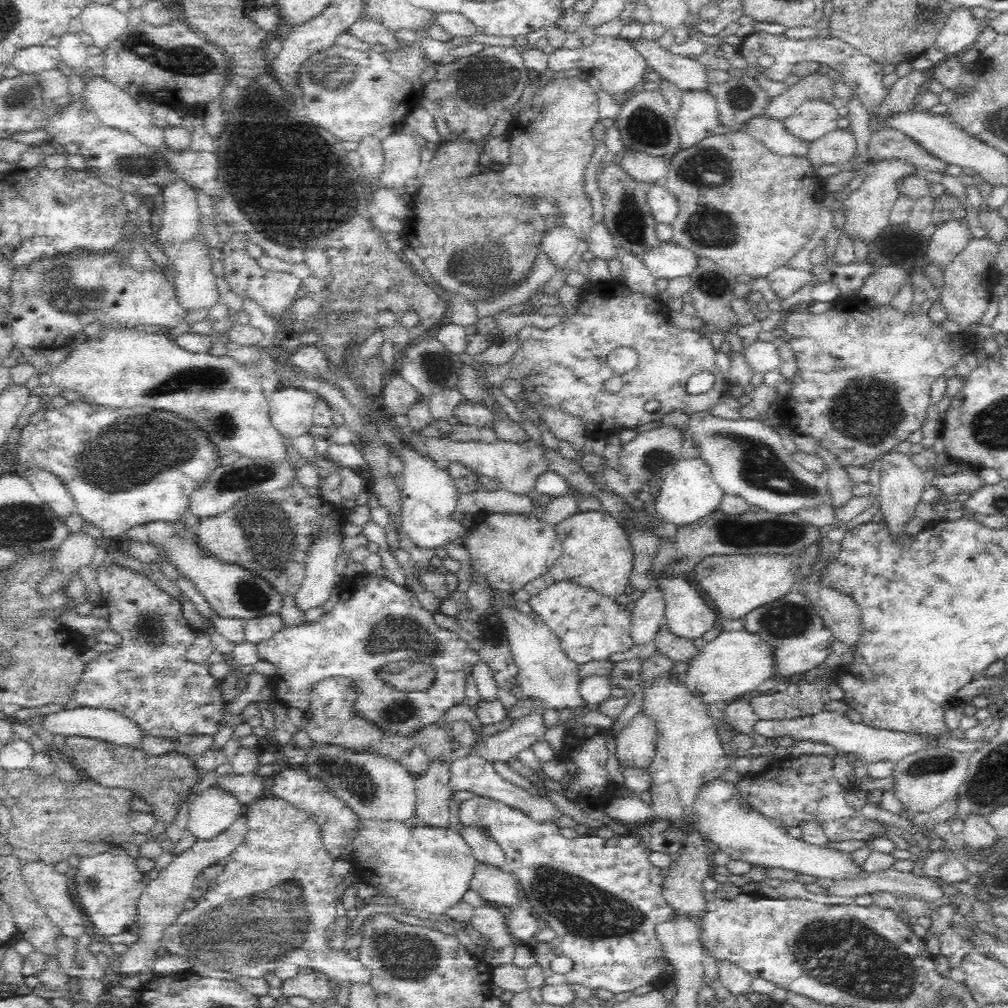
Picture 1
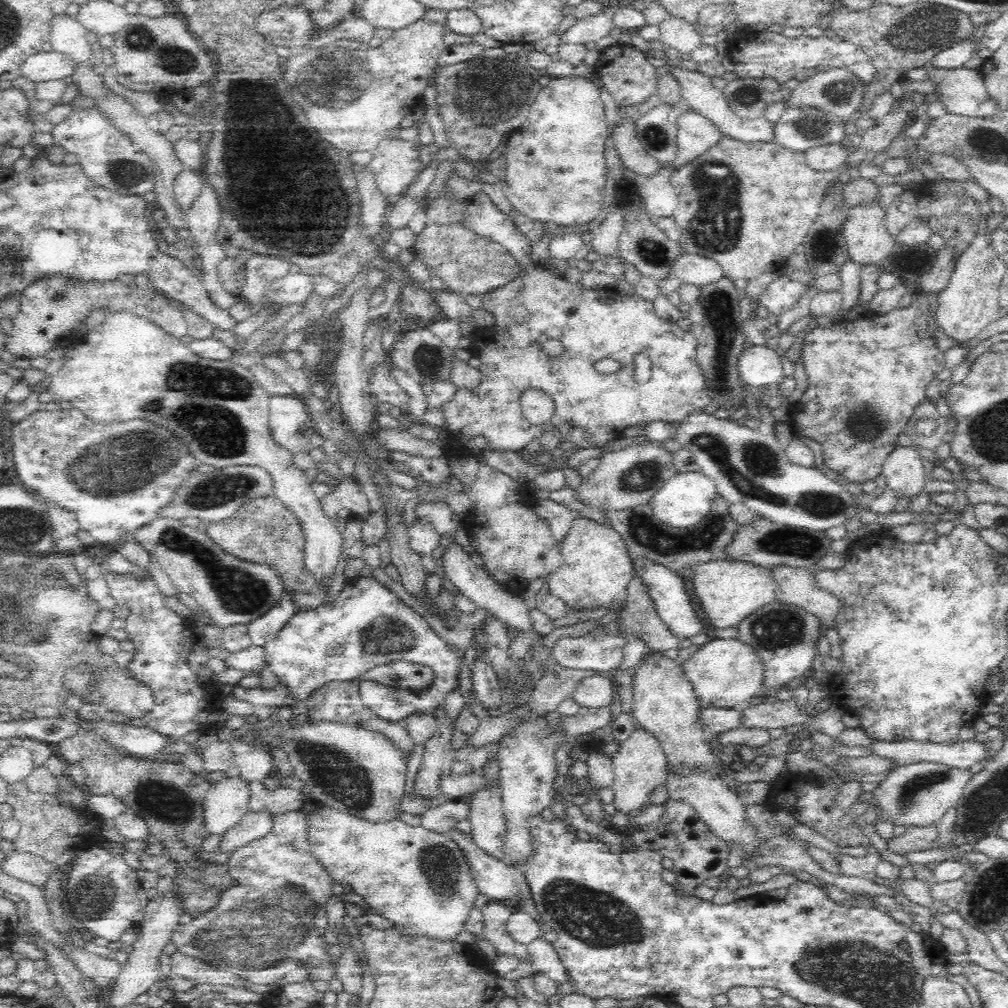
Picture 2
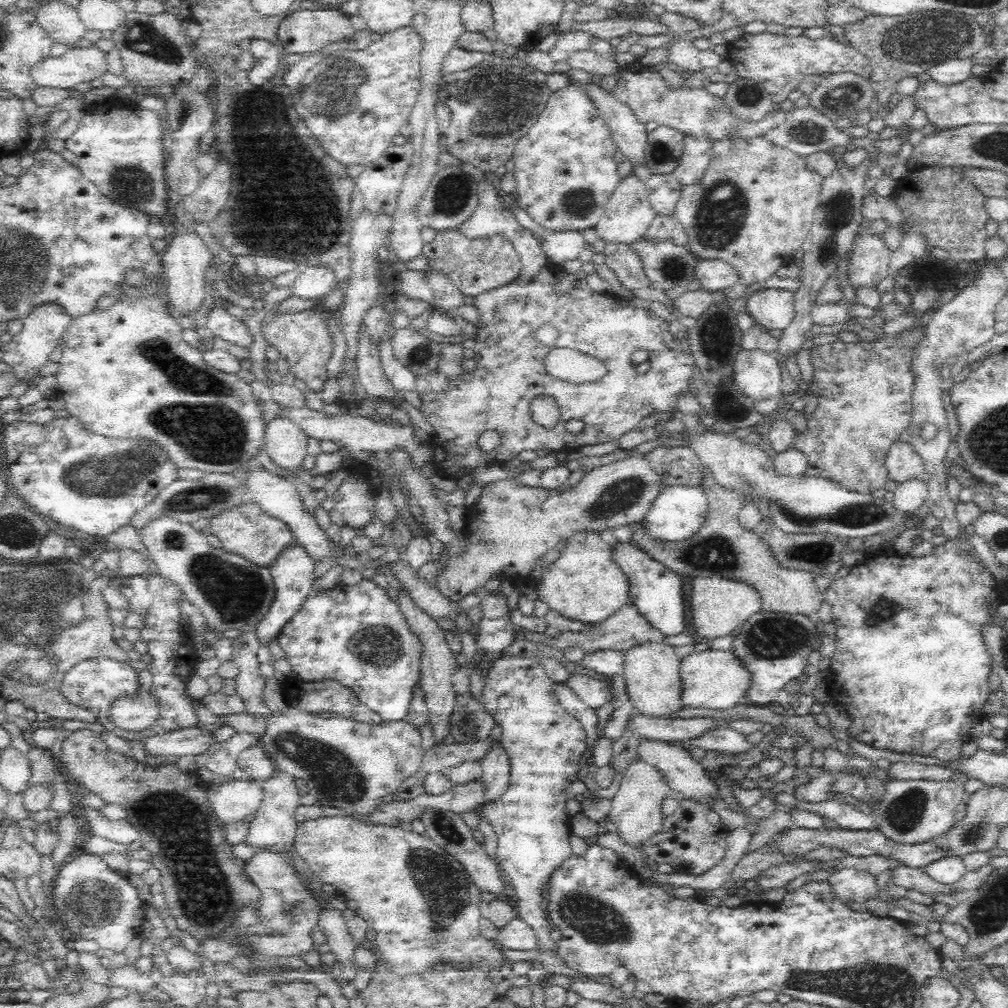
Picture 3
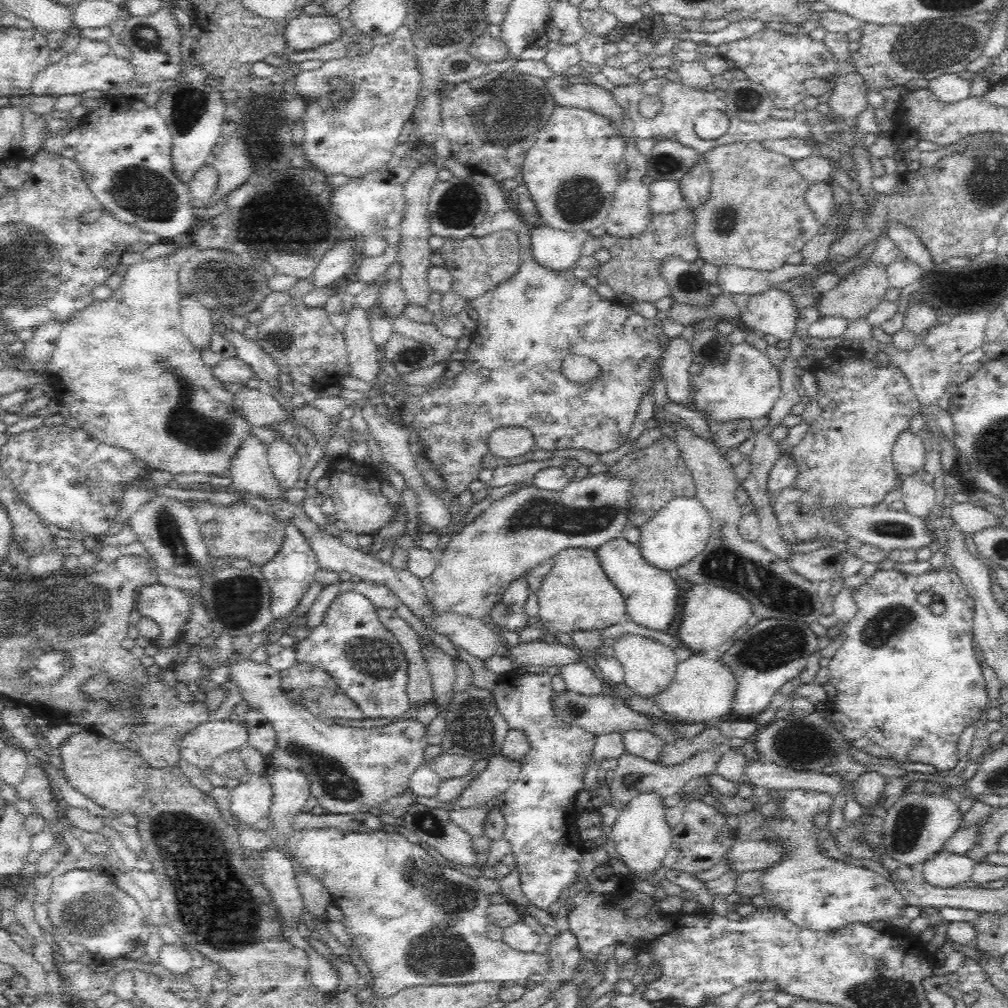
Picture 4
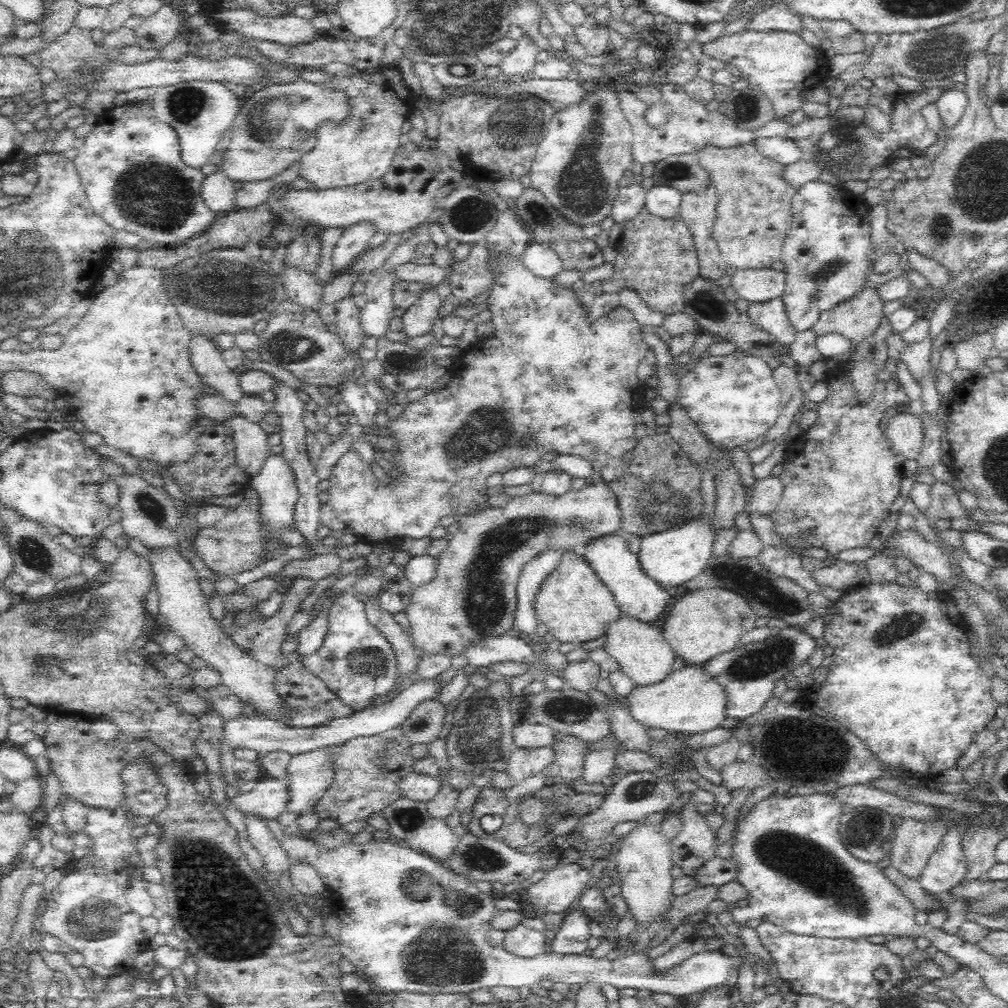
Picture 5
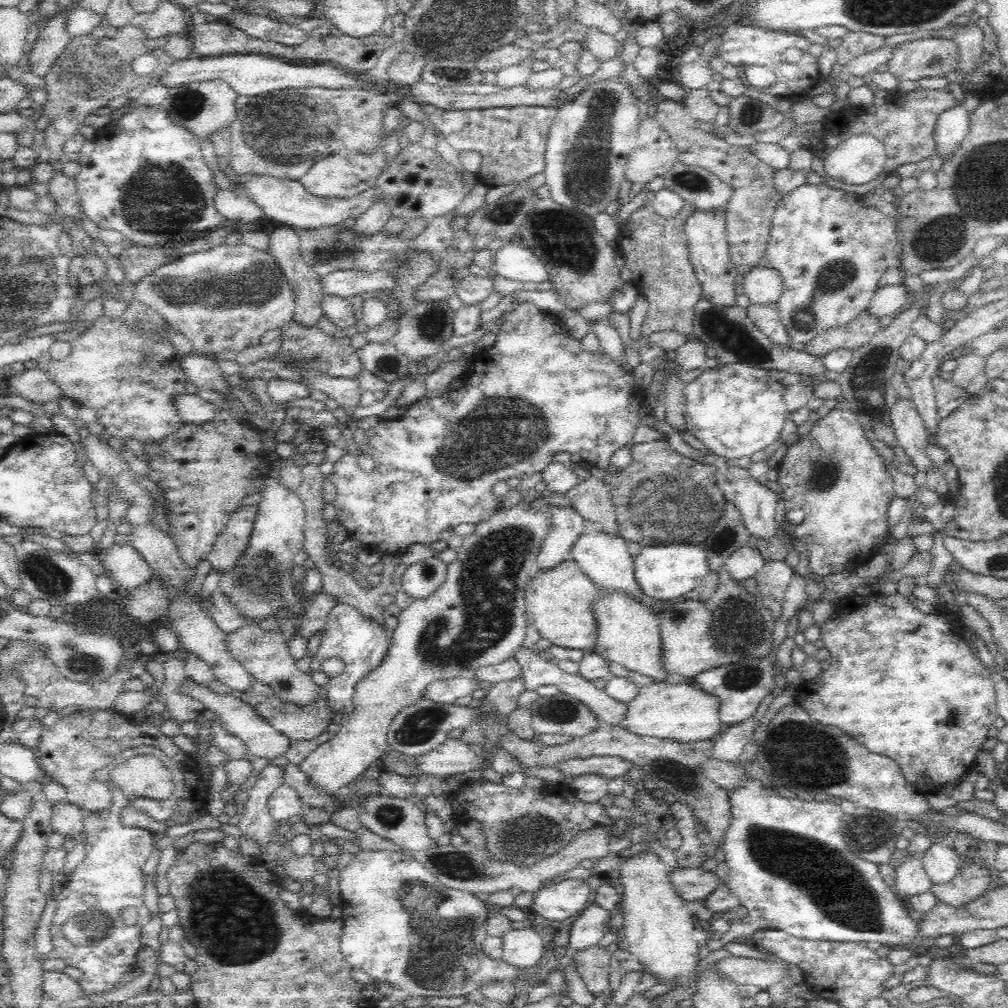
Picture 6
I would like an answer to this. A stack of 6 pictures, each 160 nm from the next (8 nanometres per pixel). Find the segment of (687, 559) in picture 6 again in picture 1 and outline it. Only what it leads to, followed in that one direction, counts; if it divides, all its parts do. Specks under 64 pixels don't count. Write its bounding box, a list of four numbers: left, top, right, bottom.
[654,457,723,526]

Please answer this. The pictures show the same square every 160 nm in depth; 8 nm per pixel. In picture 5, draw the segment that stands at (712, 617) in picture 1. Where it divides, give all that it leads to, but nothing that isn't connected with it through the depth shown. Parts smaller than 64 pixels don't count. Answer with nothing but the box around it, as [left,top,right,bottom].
[583,533,670,624]

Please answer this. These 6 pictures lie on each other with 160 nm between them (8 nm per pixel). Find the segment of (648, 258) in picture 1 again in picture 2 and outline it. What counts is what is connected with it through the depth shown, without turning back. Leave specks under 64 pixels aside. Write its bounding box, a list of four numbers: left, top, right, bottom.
[671,251,724,287]

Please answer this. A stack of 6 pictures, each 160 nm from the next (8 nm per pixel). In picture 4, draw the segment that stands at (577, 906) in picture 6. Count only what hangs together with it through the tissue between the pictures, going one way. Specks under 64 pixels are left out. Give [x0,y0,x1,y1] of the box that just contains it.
[491,671,595,910]

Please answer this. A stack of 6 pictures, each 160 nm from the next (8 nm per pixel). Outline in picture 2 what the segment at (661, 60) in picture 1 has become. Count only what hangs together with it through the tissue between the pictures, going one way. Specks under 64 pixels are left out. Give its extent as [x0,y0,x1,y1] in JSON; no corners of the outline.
[668,66,775,143]

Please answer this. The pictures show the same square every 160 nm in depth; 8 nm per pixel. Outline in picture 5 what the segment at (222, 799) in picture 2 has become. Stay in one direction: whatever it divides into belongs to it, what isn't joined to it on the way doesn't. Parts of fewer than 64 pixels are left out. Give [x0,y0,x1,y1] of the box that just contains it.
[232,778,287,820]

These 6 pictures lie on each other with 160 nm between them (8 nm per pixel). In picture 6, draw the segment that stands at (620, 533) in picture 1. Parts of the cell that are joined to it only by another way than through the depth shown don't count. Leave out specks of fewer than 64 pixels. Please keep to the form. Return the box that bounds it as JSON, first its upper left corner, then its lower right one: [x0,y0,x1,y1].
[525,557,603,652]

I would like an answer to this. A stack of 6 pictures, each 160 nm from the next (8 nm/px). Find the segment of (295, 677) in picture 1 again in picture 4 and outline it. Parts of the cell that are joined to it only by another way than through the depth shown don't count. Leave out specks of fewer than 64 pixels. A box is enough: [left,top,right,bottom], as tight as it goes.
[287,590,410,718]

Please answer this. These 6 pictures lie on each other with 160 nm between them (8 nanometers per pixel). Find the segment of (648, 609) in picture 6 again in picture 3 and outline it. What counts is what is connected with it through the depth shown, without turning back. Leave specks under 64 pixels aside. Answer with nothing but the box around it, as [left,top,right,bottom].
[623,642,684,719]

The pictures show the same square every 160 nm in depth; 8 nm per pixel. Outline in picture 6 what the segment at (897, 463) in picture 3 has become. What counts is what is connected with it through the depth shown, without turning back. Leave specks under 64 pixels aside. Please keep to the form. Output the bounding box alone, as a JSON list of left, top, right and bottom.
[890,398,936,472]

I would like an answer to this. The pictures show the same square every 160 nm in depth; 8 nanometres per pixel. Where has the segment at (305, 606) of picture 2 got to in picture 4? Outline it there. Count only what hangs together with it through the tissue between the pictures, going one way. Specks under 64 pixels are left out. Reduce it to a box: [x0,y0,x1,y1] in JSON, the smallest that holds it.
[200,502,286,566]

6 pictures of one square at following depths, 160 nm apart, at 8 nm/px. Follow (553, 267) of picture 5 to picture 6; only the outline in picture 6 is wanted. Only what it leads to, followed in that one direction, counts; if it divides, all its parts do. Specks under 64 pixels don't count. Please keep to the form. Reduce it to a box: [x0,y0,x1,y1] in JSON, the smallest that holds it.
[492,240,549,283]

